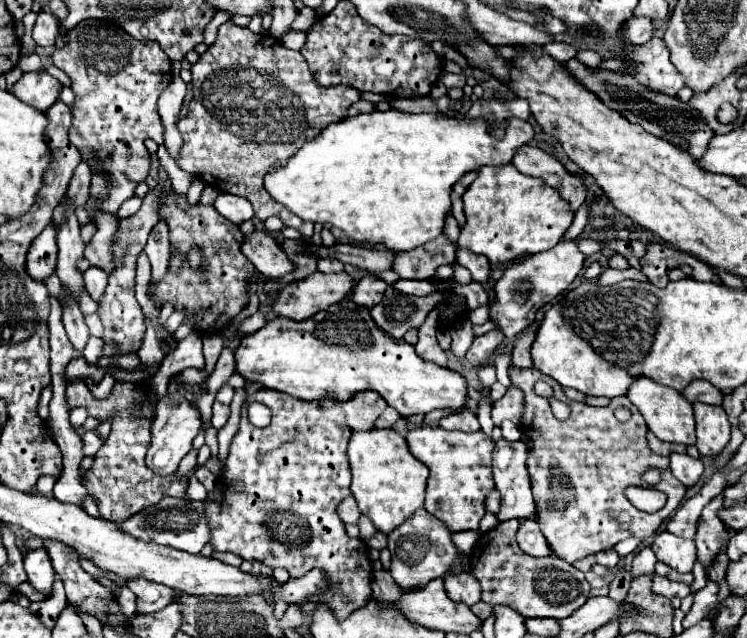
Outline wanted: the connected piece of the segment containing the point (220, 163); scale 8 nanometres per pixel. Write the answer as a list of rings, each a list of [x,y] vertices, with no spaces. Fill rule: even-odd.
[[[232,21],[218,29],[214,45],[210,45],[210,49],[200,55],[200,61],[192,65],[192,89],[194,97],[188,103],[188,115],[178,121],[178,129],[184,139],[178,167],[208,185],[218,187],[220,191],[248,199],[260,221],[276,215],[286,227],[296,227],[306,235],[310,225],[284,209],[284,205],[272,201],[264,189],[264,175],[276,161],[286,161],[304,143],[312,141],[328,123],[342,121],[348,107],[360,99],[360,91],[346,85],[316,85],[316,79],[298,51],[286,49],[272,35],[256,35],[248,27],[238,27]]]

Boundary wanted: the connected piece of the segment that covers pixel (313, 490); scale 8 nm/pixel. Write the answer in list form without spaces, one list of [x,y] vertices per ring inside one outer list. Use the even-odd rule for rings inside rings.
[[[260,389],[260,391],[256,391],[254,395],[250,395],[250,397],[246,399],[246,403],[242,405],[242,419],[240,419],[238,433],[234,435],[232,445],[230,445],[230,455],[228,455],[228,459],[226,459],[226,473],[218,477],[216,489],[212,491],[212,499],[214,499],[214,501],[212,501],[212,505],[206,507],[206,509],[208,509],[206,517],[208,517],[210,527],[212,527],[212,539],[210,539],[210,541],[212,541],[214,549],[216,549],[216,551],[232,551],[232,553],[240,555],[242,559],[258,559],[258,561],[264,561],[264,563],[270,565],[270,567],[284,567],[284,569],[288,569],[290,577],[302,577],[304,573],[308,573],[308,571],[314,569],[314,567],[316,567],[316,569],[324,569],[326,575],[328,575],[328,581],[330,581],[332,585],[336,585],[336,589],[328,591],[326,595],[322,595],[322,597],[318,597],[318,599],[324,601],[324,603],[334,611],[334,617],[336,617],[338,621],[342,621],[342,619],[346,619],[352,611],[360,609],[360,607],[368,601],[368,597],[370,597],[372,565],[370,565],[370,557],[368,557],[368,547],[366,547],[366,543],[364,543],[362,539],[350,539],[350,537],[346,535],[344,523],[342,523],[342,519],[340,519],[338,513],[336,513],[336,507],[338,507],[338,503],[340,503],[342,499],[346,499],[346,497],[350,495],[350,467],[348,467],[348,457],[346,457],[346,445],[348,445],[352,433],[374,429],[374,421],[382,415],[384,409],[386,409],[386,401],[384,401],[376,391],[356,393],[356,397],[352,397],[352,401],[332,401],[332,399],[328,399],[328,397],[326,397],[324,401],[300,401],[300,399],[296,399],[296,397],[288,397],[288,395],[276,393],[276,391],[272,391],[272,389]],[[254,401],[260,401],[260,403],[268,405],[270,411],[272,411],[272,423],[270,423],[268,427],[264,427],[264,429],[254,427],[254,425],[248,421],[248,417],[246,417],[246,409],[248,409],[248,405],[254,403]]]

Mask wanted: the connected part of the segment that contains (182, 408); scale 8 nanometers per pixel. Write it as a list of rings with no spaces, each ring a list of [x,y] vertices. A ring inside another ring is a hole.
[[[166,395],[156,403],[156,415],[152,419],[152,443],[146,453],[146,465],[156,475],[172,475],[178,469],[182,457],[192,449],[192,439],[200,429],[200,413],[190,407],[184,397]]]

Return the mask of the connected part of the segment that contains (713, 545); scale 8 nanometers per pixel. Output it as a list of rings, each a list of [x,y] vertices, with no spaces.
[[[722,495],[712,499],[710,505],[702,511],[700,521],[698,521],[698,531],[696,531],[696,537],[694,537],[696,549],[698,549],[696,559],[700,561],[700,565],[704,569],[708,569],[716,561],[722,547],[730,539],[728,529],[718,519],[718,509],[722,507],[722,499],[724,499]]]

